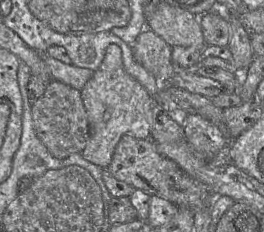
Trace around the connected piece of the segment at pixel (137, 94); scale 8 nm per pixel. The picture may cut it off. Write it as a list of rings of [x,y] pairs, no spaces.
[[[117,45],[108,46],[101,65],[81,90],[81,95],[89,122],[89,138],[81,151],[85,160],[107,168],[123,135],[150,138],[154,97],[126,72],[122,52]]]

